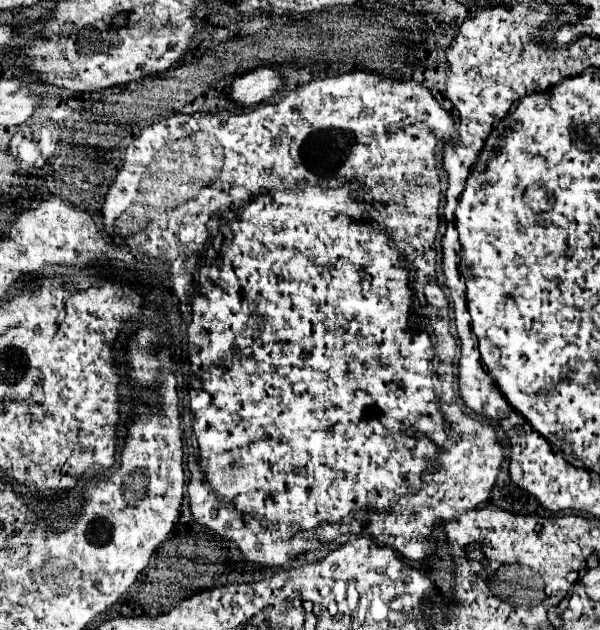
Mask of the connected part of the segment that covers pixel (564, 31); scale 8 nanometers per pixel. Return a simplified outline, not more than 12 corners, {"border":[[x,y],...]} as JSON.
{"border":[[580,17],[576,24],[566,25],[556,33],[556,43],[566,45],[580,37],[576,29],[568,25],[580,25]]}

